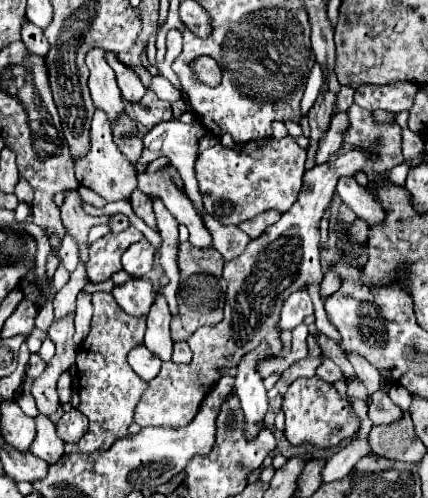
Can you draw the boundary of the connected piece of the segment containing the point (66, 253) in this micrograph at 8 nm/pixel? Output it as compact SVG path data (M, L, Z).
M64 234L62 240L62 248L60 248L60 260L66 266L68 272L74 272L74 268L78 266L78 248L76 248L76 240L70 238L70 234Z

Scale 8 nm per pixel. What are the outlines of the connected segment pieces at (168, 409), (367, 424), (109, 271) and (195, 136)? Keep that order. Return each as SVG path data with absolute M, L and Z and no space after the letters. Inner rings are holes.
M372 144L368 150L350 150L320 166L310 168L304 174L302 190L292 208L284 212L276 224L268 226L262 236L250 240L250 244L238 258L226 262L222 274L228 282L224 320L214 328L198 328L198 332L194 332L194 336L188 340L188 346L194 352L190 364L162 364L162 370L154 380L150 380L150 388L144 392L140 404L136 406L134 418L140 426L182 428L190 424L198 414L198 408L206 394L220 380L218 370L222 366L236 366L238 360L246 352L250 352L250 348L258 346L262 338L270 340L272 356L280 352L282 344L280 338L274 336L274 324L278 324L278 310L282 308L286 296L290 296L290 292L296 292L296 288L302 288L302 284L310 284L312 300L320 300L318 284L324 278L318 250L320 222L334 196L334 184L338 176L354 176L370 156L378 154L378 148L380 144Z
M343 381L334 383L335 388L338 390L342 398L350 400L350 406L354 408L356 416L360 418L360 428L358 432L348 440L346 446L342 446L332 460L328 460L326 468L324 468L324 482L334 482L340 480L344 476L348 476L348 472L354 470L354 466L370 452L370 430L372 430L372 420L368 418L368 402L354 396L347 395L346 384Z
M128 226L124 232L106 234L104 238L96 240L90 246L90 260L87 263L89 281L99 283L110 279L116 270L122 268L120 256L124 250L142 238L142 232L138 232L134 226Z
M176 118L168 120L168 122L160 122L156 124L154 128L150 128L150 132L144 136L144 152L142 152L142 158L138 162L138 174L142 174L146 170L146 164L160 158L160 156L166 156L170 160L170 164L178 170L178 174L182 176L184 180L184 188L186 188L186 194L188 198L192 200L198 216L202 218L204 214L204 204L202 204L202 194L198 190L198 180L196 180L196 172L194 172L194 162L196 162L196 156L198 156L198 140L200 136L204 136L206 130L200 126L200 122L194 122L194 124L184 124Z

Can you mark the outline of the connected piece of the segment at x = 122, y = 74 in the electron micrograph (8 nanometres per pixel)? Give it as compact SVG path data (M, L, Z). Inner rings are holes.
M106 52L106 60L108 60L110 68L116 72L116 80L118 80L118 86L120 86L120 90L122 90L122 96L124 96L128 102L140 100L140 98L144 96L146 88L144 88L144 84L140 82L140 78L138 78L138 74L134 72L134 68L128 66L128 64L124 64L124 62L120 62L114 52Z

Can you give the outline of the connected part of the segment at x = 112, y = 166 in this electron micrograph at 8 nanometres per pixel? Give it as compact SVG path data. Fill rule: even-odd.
M96 109L92 126L90 126L90 150L76 160L76 178L82 186L94 190L96 194L100 194L104 200L124 200L126 196L130 196L136 190L136 172L132 168L132 164L128 162L128 158L120 152L120 148L114 144L112 139L112 128L106 113L103 110ZM92 172L100 172L98 176L88 176Z

